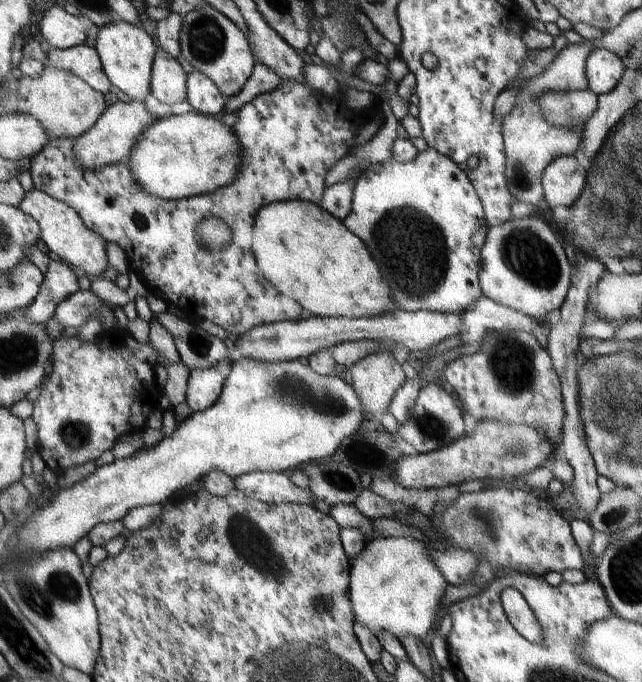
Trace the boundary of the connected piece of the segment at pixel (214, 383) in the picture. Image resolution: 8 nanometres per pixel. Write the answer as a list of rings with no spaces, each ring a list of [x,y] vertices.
[[[216,369],[190,371],[185,402],[194,411],[210,408],[218,399],[225,378]]]

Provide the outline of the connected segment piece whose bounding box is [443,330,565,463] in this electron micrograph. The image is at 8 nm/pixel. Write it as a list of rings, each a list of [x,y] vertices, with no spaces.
[[[488,330],[480,344],[483,345],[480,353],[462,355],[446,363],[444,378],[456,391],[463,408],[477,421],[502,420],[542,432],[554,450],[551,463],[559,457],[557,450],[563,441],[565,410],[561,382],[549,352],[540,346],[534,335],[525,331]]]

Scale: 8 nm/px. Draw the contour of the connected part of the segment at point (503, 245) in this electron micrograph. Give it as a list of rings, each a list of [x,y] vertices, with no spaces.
[[[536,215],[490,226],[481,248],[479,281],[484,296],[540,320],[563,305],[571,283],[572,264],[556,240],[553,226]]]

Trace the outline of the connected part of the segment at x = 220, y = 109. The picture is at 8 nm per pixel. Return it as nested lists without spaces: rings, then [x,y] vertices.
[[[200,71],[187,74],[187,101],[197,113],[222,116],[225,112],[226,97],[220,89]]]

